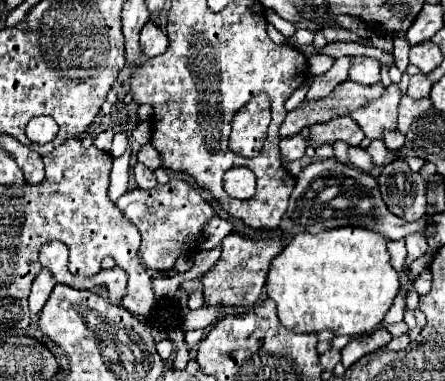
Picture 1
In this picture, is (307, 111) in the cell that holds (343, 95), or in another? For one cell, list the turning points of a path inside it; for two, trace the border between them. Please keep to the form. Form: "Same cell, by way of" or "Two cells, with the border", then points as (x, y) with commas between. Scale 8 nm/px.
Same cell, by way of (325, 105)

